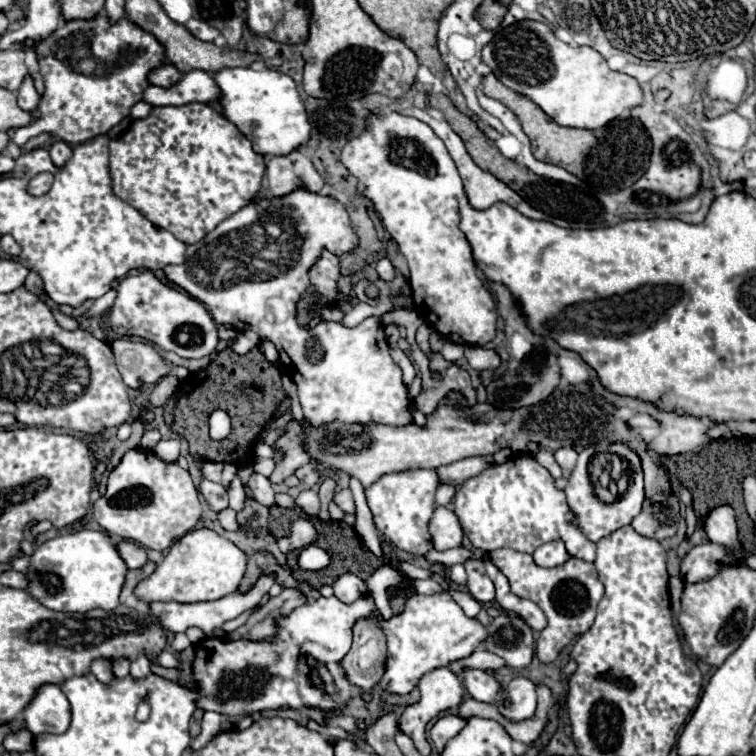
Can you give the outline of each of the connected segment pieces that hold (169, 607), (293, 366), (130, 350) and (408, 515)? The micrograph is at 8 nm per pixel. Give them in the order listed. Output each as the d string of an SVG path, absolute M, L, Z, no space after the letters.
M262 576L246 594L234 592L230 596L224 596L220 600L214 602L196 602L196 604L180 604L180 602L154 602L150 604L152 610L152 618L160 622L162 628L170 630L170 632L186 632L186 628L190 626L198 626L204 630L204 634L210 634L214 628L220 628L224 622L234 620L236 616L240 616L246 610L252 610L254 606L258 606L258 602L264 598L264 594L270 590L270 586L274 584L272 576Z
M304 186L292 190L280 198L256 198L242 210L220 222L198 244L188 246L186 262L178 266L166 266L164 276L186 290L192 298L206 304L208 312L218 324L230 324L236 332L252 330L260 340L270 340L280 360L290 366L292 380L298 386L298 398L306 420L312 426L328 422L342 424L392 424L404 426L412 422L408 412L408 388L402 384L402 370L390 356L384 324L380 318L370 316L354 328L346 328L340 322L322 320L314 328L304 328L296 320L296 304L300 296L310 288L308 270L320 258L322 250L342 256L358 246L358 236L352 228L346 208L332 196L310 192Z
M118 338L110 346L128 388L140 390L144 384L156 384L172 372L172 364L166 362L148 342Z
M406 470L398 474L386 474L376 484L366 488L366 500L372 510L376 528L382 532L382 536L394 544L400 550L424 556L432 548L428 522L432 518L432 512L436 510L434 494L442 482L438 482L436 470Z

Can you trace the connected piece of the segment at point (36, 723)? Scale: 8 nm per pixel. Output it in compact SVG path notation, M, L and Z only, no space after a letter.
M42 686L34 700L24 708L24 722L34 736L44 732L64 734L70 726L70 702L60 686Z

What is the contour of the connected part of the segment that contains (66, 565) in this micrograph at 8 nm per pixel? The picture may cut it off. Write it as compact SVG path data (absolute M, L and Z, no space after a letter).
M78 530L72 534L56 536L40 544L32 554L30 562L32 566L26 572L30 586L26 590L50 610L58 612L88 612L92 608L112 610L120 604L118 596L128 566L106 532Z

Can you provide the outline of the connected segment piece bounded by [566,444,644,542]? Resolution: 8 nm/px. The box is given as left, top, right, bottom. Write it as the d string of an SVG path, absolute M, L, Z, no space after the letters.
M612 444L610 446L610 452L612 454L618 454L622 460L628 460L630 464L630 470L634 472L634 476L628 480L628 490L624 494L620 494L612 504L606 504L602 500L596 498L594 494L594 488L590 486L590 478L588 478L588 458L594 454L596 450L594 448L586 448L584 452L580 452L578 456L578 462L576 462L576 468L568 480L568 486L566 486L566 496L568 496L568 504L572 508L572 512L576 514L576 524L584 530L584 534L592 540L592 542L598 542L600 538L612 534L614 530L622 528L622 526L628 526L632 522L634 516L640 514L642 510L642 502L644 502L644 482L642 482L642 466L640 466L640 458L626 446L626 444Z

